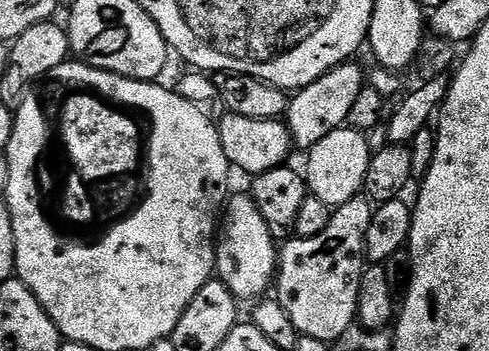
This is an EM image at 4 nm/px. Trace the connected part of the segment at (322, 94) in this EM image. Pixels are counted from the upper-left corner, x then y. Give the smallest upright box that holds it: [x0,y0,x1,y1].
[284,60,368,152]

